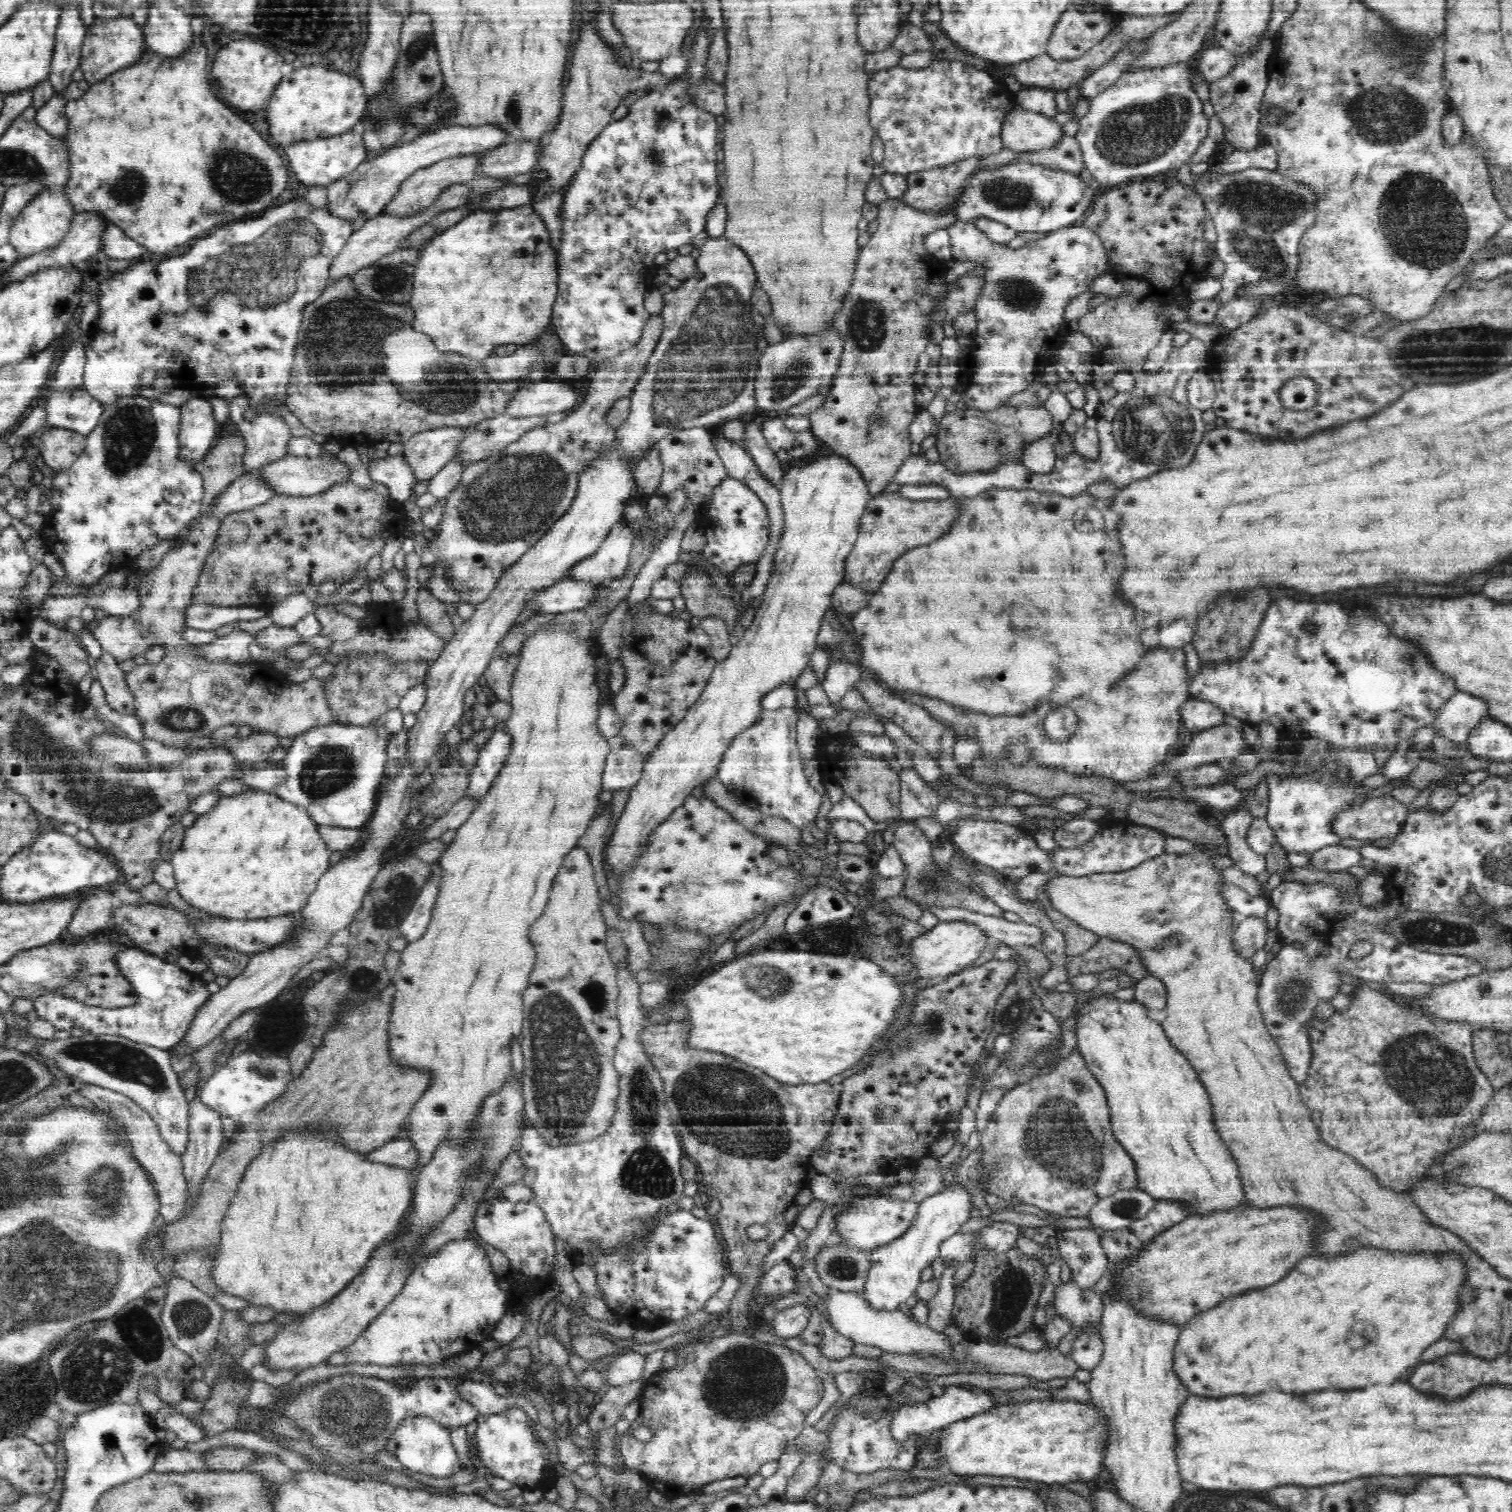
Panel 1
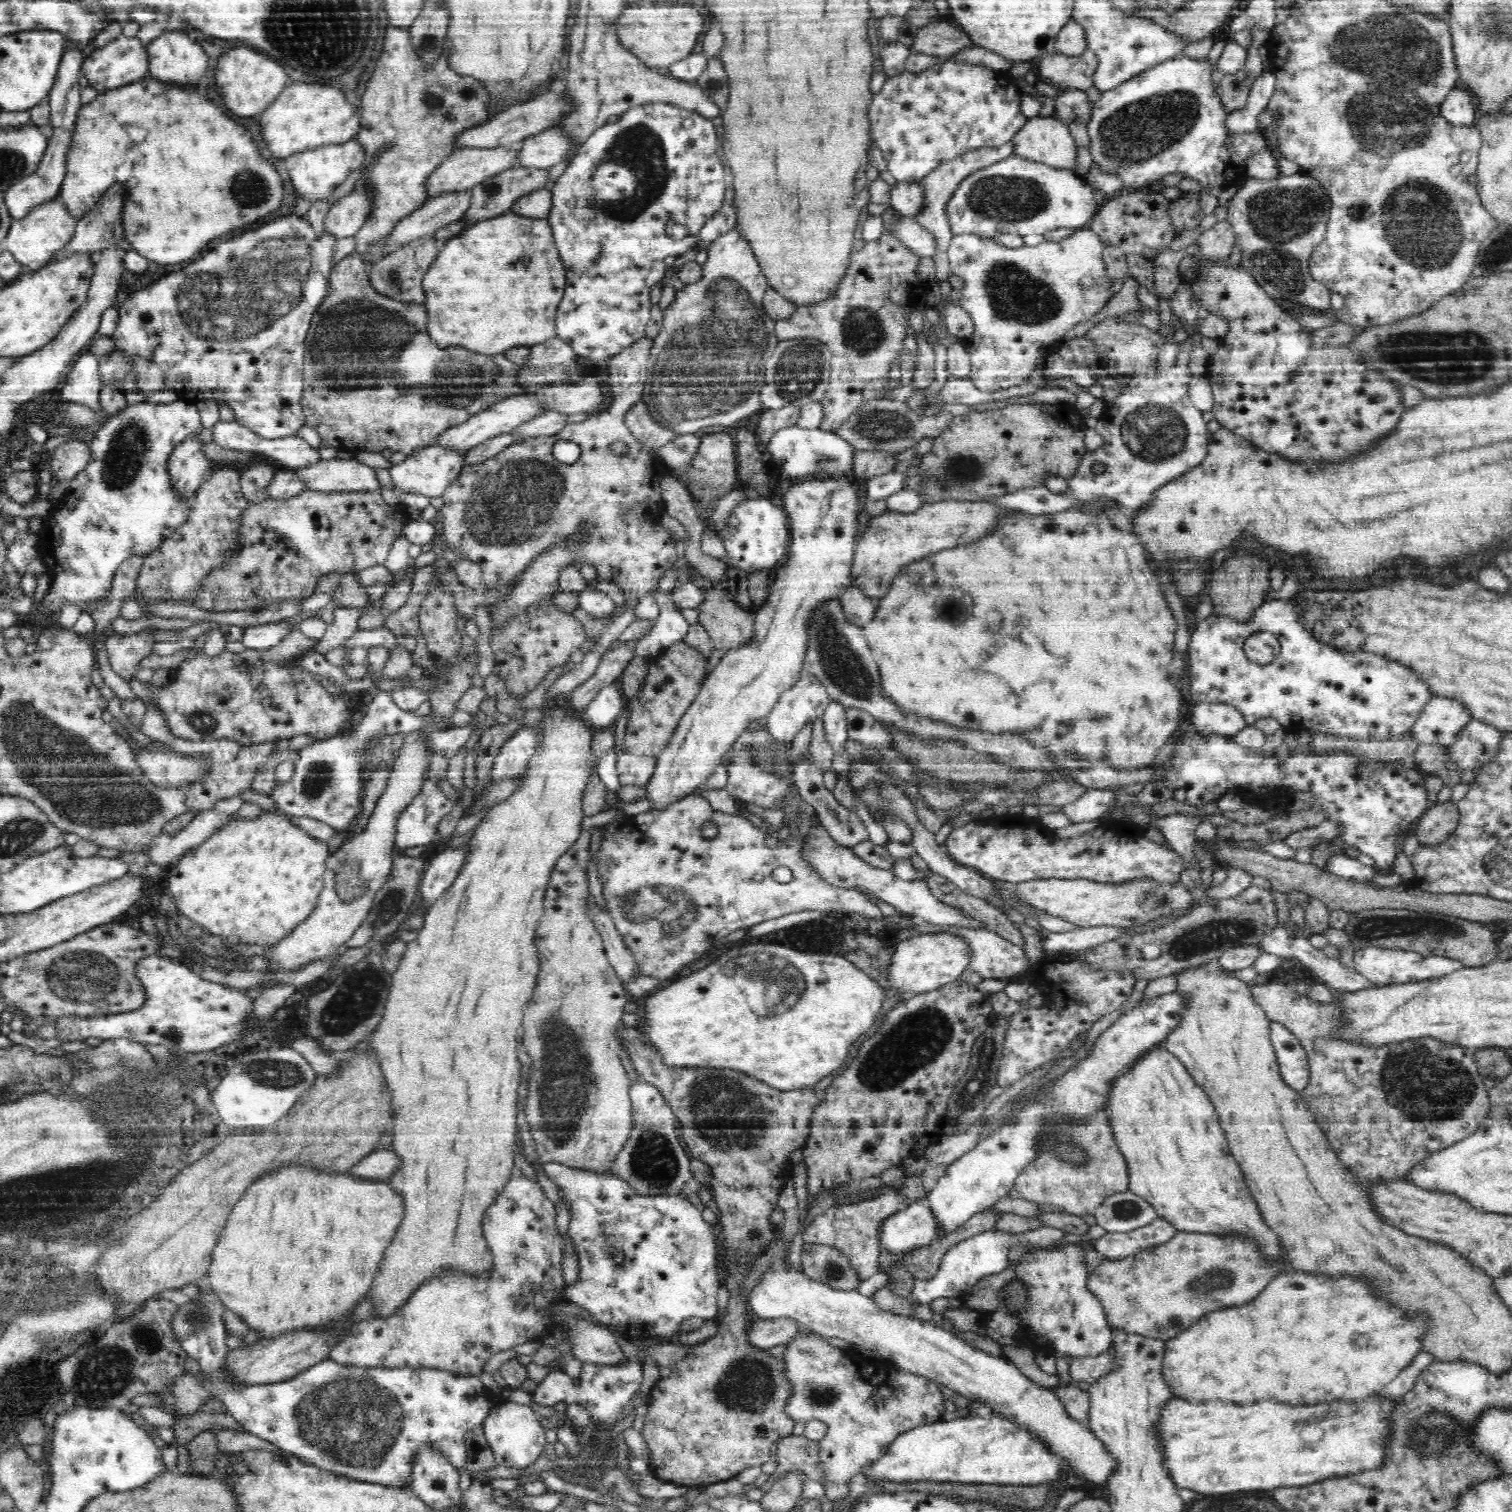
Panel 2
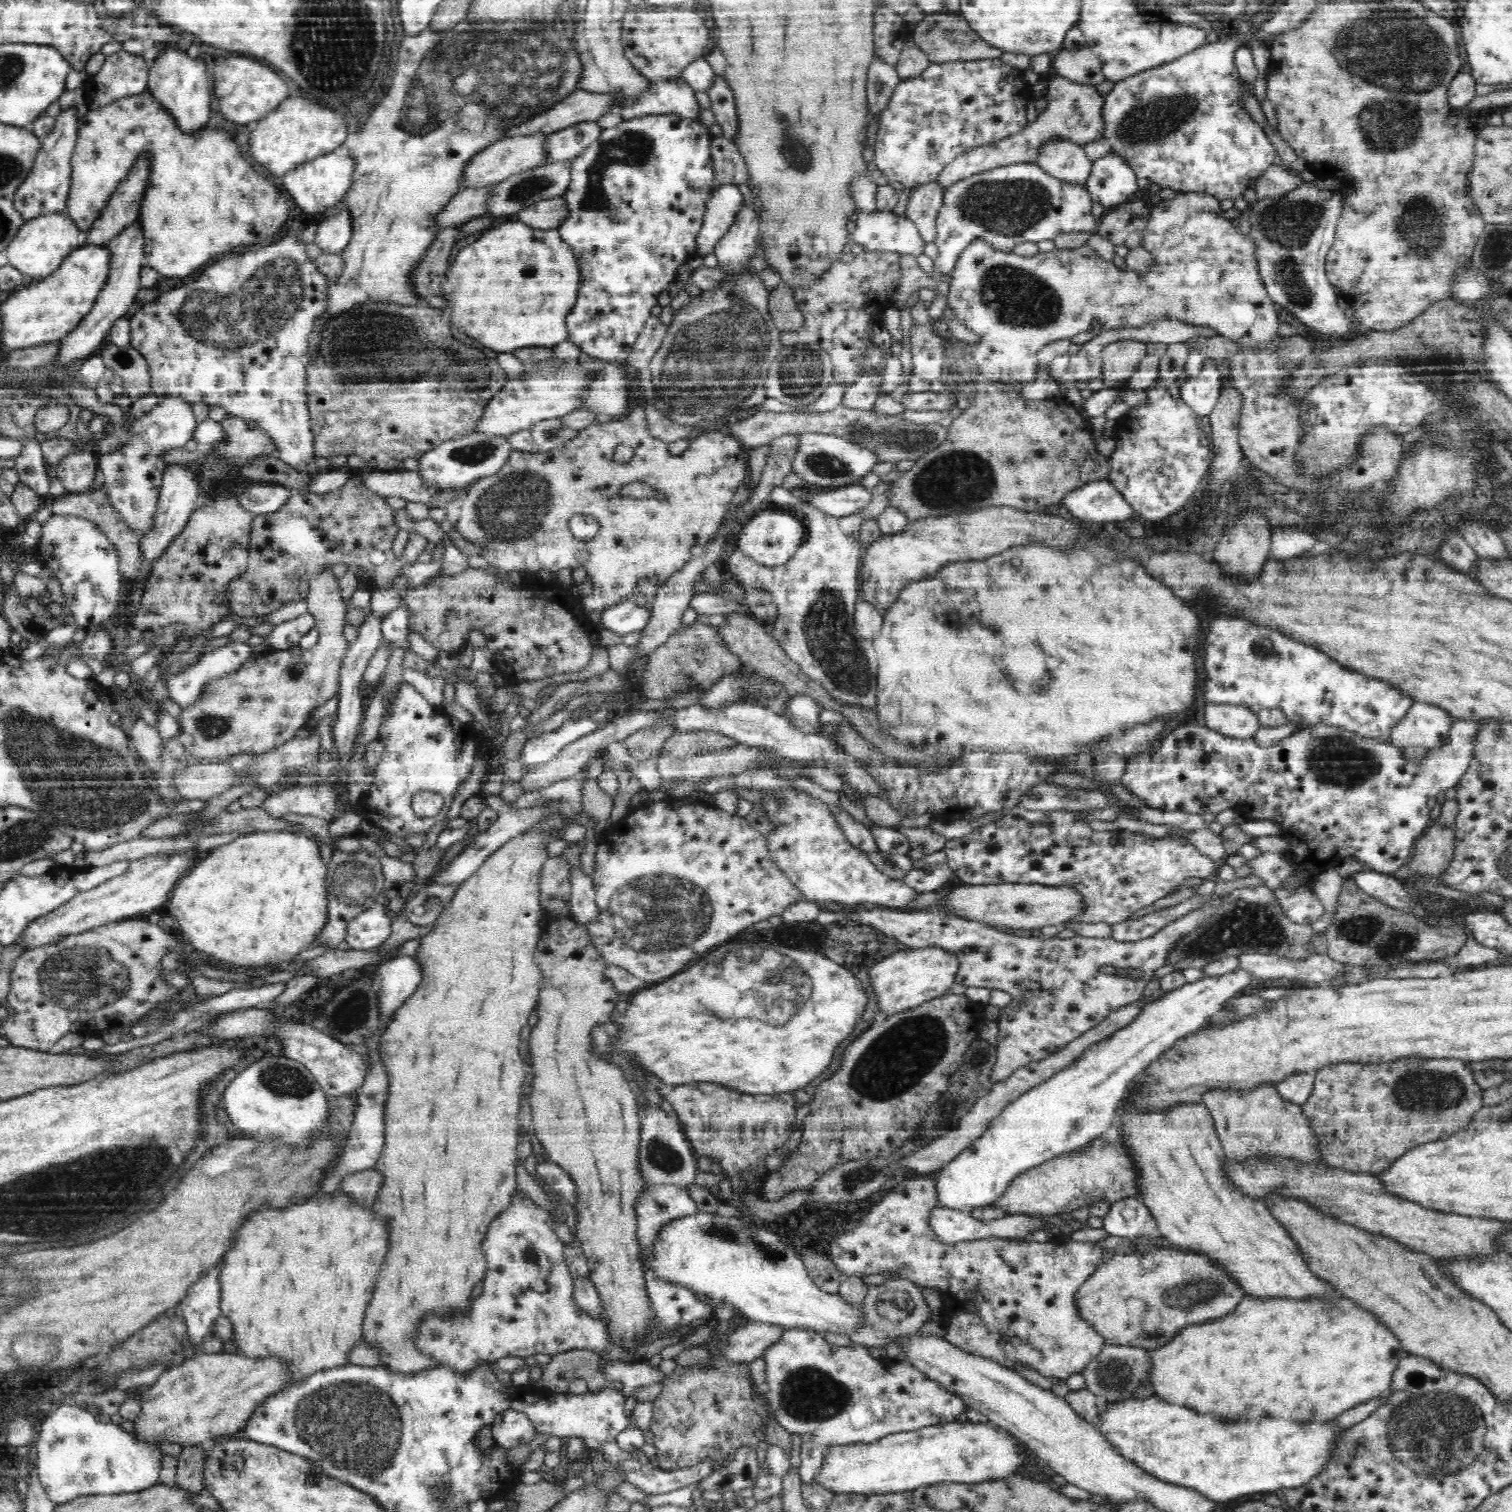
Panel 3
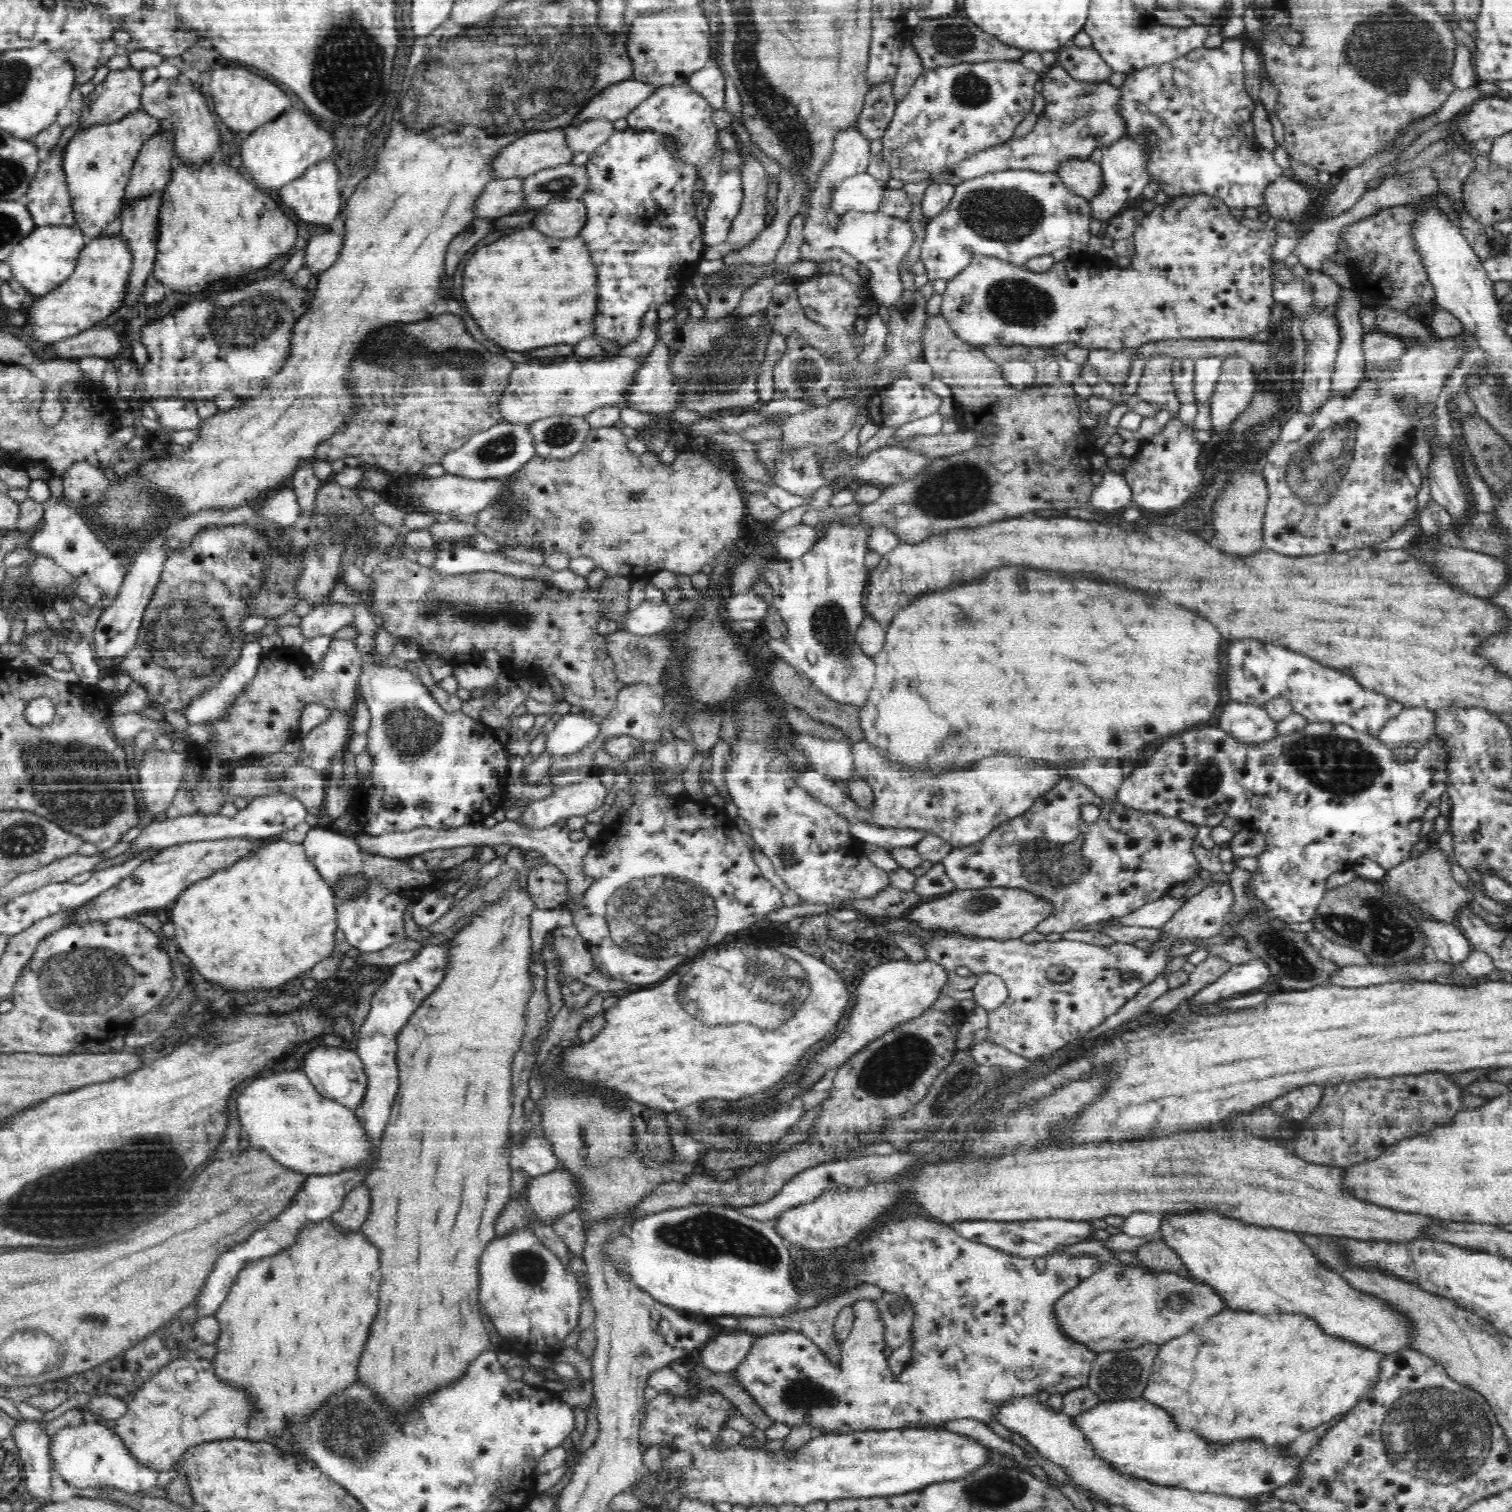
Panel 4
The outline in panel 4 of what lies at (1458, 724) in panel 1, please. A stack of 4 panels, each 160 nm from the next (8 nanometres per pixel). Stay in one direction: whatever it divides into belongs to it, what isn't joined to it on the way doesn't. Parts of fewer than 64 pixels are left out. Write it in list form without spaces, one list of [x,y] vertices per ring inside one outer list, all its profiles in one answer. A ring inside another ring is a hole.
[[[1426,707],[1403,708],[1382,726],[1377,738],[1389,749],[1402,746],[1420,748],[1434,737],[1436,713]]]

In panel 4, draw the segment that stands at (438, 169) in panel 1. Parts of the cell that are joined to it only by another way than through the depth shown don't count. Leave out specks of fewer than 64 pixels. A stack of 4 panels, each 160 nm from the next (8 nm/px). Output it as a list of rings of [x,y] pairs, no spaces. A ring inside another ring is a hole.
[[[562,127],[555,128],[552,131],[536,131],[520,137],[516,142],[510,144],[510,146],[506,146],[500,152],[500,156],[498,156],[500,164],[496,164],[496,168],[500,168],[500,179],[524,179],[525,176],[536,174],[540,170],[556,168],[560,164],[572,163],[574,149],[570,149],[566,136],[567,133],[564,132]]]

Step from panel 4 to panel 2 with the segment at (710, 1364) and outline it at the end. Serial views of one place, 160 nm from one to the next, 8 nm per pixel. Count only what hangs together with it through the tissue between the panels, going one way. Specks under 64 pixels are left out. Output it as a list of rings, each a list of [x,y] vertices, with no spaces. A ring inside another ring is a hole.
[[[792,1319],[754,1321],[748,1329],[748,1341],[756,1349],[769,1350],[784,1345],[800,1331]]]

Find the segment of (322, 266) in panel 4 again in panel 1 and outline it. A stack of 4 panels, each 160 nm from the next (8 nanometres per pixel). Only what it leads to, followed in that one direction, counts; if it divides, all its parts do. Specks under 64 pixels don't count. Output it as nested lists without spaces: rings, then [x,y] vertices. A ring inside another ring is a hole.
[[[493,124],[484,126],[442,126],[439,130],[420,135],[400,146],[390,148],[383,155],[372,160],[363,160],[350,175],[328,187],[327,205],[330,214],[342,219],[364,220],[383,213],[383,208],[391,202],[402,188],[402,182],[416,170],[454,156],[464,156],[495,149],[504,144],[506,133]]]

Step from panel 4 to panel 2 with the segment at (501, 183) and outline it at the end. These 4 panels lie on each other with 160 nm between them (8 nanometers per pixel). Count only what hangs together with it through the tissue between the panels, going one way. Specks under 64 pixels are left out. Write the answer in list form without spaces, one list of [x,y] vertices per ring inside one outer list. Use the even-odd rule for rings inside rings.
[[[470,190],[468,191],[459,191],[459,192],[448,192],[442,193],[441,195],[435,196],[424,203],[416,212],[400,220],[400,224],[394,228],[394,232],[386,238],[386,242],[379,246],[379,244],[372,244],[370,246],[370,252],[368,252],[368,258],[362,258],[364,261],[371,265],[374,262],[378,261],[382,256],[385,256],[385,252],[388,251],[394,252],[398,250],[402,245],[408,244],[413,240],[422,238],[424,235],[434,235],[436,230],[455,222],[456,220],[461,220],[462,215],[468,210],[468,207],[471,203],[471,194]]]

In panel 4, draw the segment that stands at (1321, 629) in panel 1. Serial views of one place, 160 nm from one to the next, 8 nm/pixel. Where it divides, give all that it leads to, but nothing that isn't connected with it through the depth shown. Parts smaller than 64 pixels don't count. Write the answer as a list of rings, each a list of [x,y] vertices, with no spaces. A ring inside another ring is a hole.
[[[1248,640],[1248,644],[1228,644],[1227,654],[1227,691],[1230,701],[1255,704],[1263,707],[1269,700],[1286,697],[1291,702],[1293,712],[1304,715],[1309,722],[1344,723],[1358,732],[1377,737],[1382,726],[1391,718],[1398,716],[1405,707],[1403,704],[1381,695],[1379,692],[1362,686],[1354,677],[1342,671],[1326,667],[1308,656],[1288,652],[1288,648],[1272,648],[1272,644],[1256,644],[1256,640]]]

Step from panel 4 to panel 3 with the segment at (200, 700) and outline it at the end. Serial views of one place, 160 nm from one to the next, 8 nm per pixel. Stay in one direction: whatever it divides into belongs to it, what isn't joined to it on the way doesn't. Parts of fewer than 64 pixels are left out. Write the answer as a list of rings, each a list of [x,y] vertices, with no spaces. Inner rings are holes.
[[[237,641],[203,655],[200,662],[167,680],[169,696],[182,709],[197,703],[197,700],[201,699],[203,688],[211,683],[213,678],[232,674],[240,666],[244,666],[246,660],[255,657],[248,643]]]

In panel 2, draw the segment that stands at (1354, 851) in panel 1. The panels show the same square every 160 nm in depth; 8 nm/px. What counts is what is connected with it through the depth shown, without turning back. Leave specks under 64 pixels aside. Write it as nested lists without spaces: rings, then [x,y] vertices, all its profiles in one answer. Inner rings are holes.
[[[1335,852],[1332,856],[1329,856],[1324,868],[1328,873],[1336,876],[1372,884],[1375,884],[1373,878],[1378,871],[1374,866],[1363,864],[1355,857],[1350,857],[1343,852]]]

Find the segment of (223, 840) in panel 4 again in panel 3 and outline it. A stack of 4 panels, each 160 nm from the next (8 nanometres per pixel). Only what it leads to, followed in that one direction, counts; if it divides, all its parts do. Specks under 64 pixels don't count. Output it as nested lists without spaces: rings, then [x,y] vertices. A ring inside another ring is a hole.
[[[197,847],[175,853],[153,853],[140,860],[130,861],[124,874],[111,878],[96,888],[79,892],[51,913],[40,916],[23,930],[16,941],[26,941],[26,950],[32,950],[56,941],[58,937],[66,938],[69,934],[86,932],[103,924],[118,922],[122,918],[134,918],[142,912],[148,915],[154,908],[160,911],[160,906],[170,898],[178,882],[204,860],[205,853],[207,852],[202,852]]]

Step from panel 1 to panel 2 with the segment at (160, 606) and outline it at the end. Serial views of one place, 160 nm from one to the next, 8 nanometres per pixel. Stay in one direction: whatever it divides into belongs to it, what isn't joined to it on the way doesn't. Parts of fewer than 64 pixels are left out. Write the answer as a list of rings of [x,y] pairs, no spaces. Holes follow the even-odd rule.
[[[152,627],[131,634],[119,634],[113,630],[112,634],[104,639],[104,647],[107,650],[111,668],[116,674],[129,681],[130,688],[137,698],[162,711],[170,732],[178,738],[189,741],[236,740],[246,747],[270,741],[283,742],[298,734],[307,734],[315,739],[328,739],[346,730],[352,719],[352,712],[346,708],[342,698],[326,692],[318,682],[314,682],[314,676],[310,672],[300,669],[294,663],[294,660],[298,660],[303,652],[317,652],[318,640],[306,637],[299,628],[292,630],[276,646],[269,649],[246,649],[240,653],[226,650],[216,658],[211,658],[202,651],[197,652],[196,656],[190,656],[188,660],[180,662],[173,671],[171,670],[168,684],[162,687],[144,683],[134,677],[142,659],[152,654],[154,644],[156,640],[152,635]],[[246,724],[254,726],[249,734],[242,727]]]

